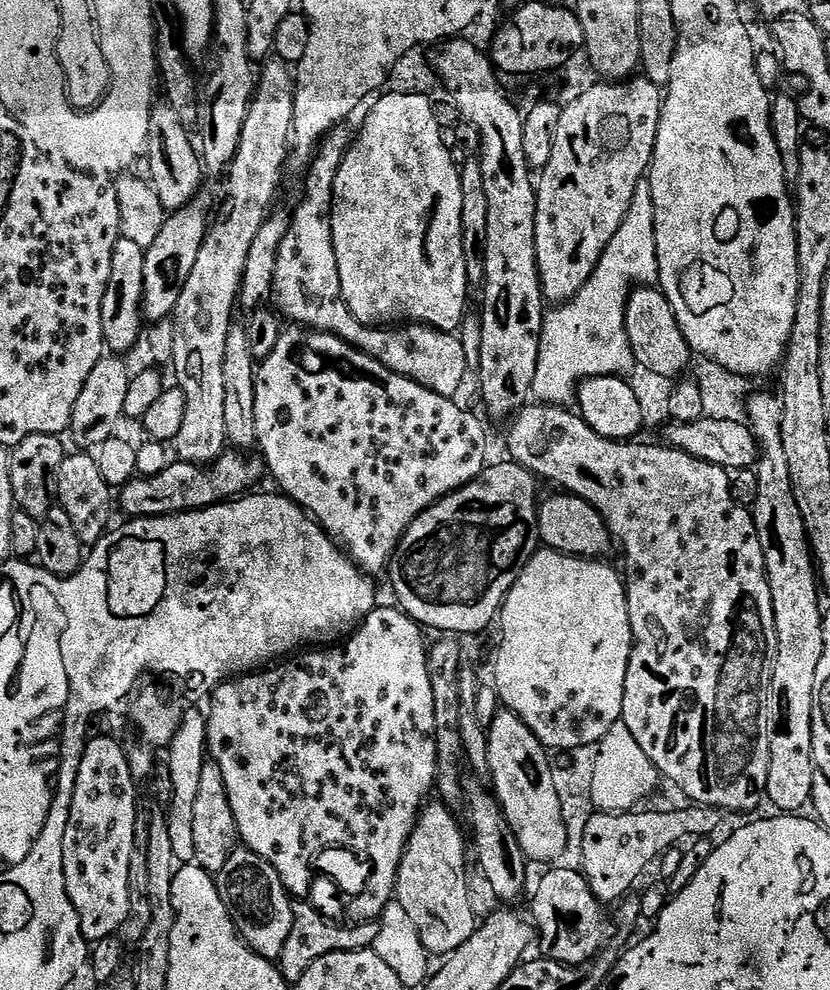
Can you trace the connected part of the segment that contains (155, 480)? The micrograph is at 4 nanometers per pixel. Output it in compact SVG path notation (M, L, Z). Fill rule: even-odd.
M228 450L219 456L211 466L198 464L186 464L183 462L172 462L162 474L156 477L135 478L123 486L118 496L118 504L125 508L132 518L145 518L148 516L176 516L180 512L196 512L200 508L208 508L211 504L222 504L231 502L247 493L260 480L260 475L265 475L266 468L259 459L251 460L251 455L240 450Z

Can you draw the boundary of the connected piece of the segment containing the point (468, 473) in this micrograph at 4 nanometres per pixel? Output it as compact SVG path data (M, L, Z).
M296 330L293 336L281 335L280 341L274 347L274 352L259 365L256 374L256 442L259 451L264 451L263 461L267 471L272 472L281 493L293 500L301 508L307 510L312 519L343 547L344 551L352 557L357 568L365 573L380 572L392 560L396 547L407 537L412 524L432 505L437 504L445 496L459 492L460 489L479 480L489 467L488 461L488 428L472 412L456 405L455 399L434 394L434 390L426 390L418 382L410 378L391 372L382 362L370 358L365 352L359 352L352 344L341 340L330 332L315 330Z

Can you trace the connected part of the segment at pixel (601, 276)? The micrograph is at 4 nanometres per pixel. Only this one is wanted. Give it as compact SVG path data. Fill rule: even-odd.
M637 199L624 221L624 227L612 239L612 244L600 261L597 271L592 275L590 283L567 304L557 307L556 313L551 313L544 326L542 350L540 351L539 387L544 388L543 398L549 405L571 405L578 396L578 389L586 380L596 376L620 376L628 374L632 367L636 368L637 355L631 344L627 330L628 300L637 286L652 286L660 279L660 251L656 245L656 213L653 205L647 199Z

